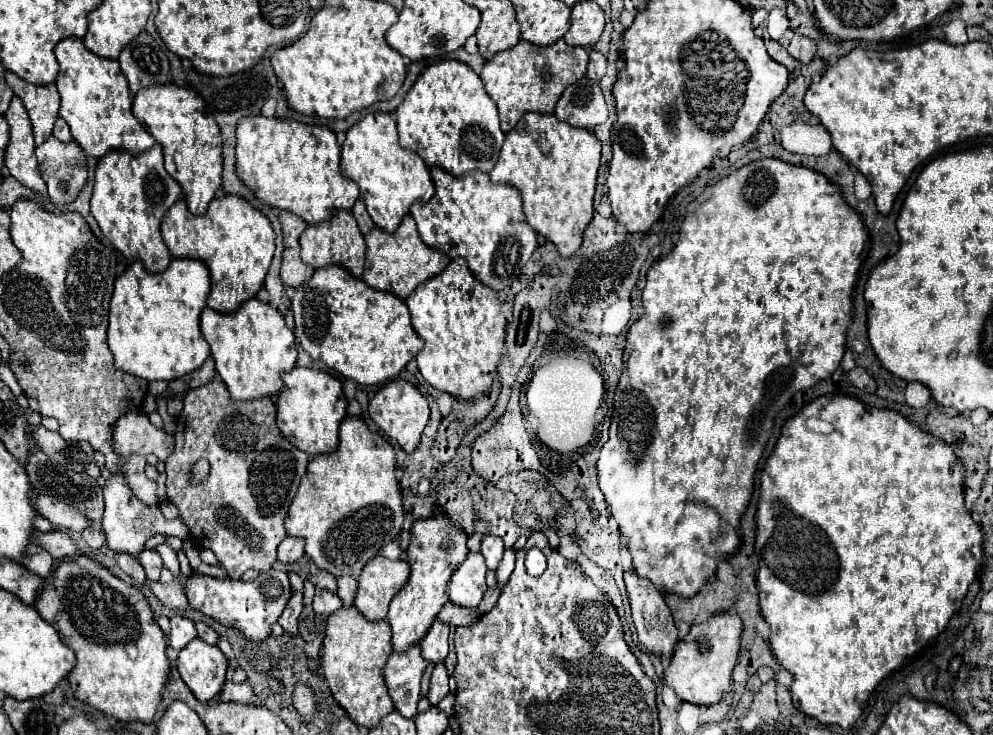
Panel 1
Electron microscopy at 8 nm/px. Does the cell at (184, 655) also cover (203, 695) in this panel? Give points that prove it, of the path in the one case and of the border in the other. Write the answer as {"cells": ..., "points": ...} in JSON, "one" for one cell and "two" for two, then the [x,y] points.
{"cells":"one","points":[[202,665]]}

